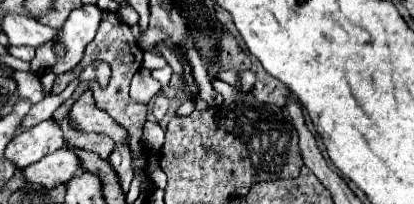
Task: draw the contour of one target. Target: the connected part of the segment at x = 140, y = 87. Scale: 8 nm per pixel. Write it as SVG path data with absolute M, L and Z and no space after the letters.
M140 69L134 79L132 79L132 85L130 85L130 97L134 101L140 101L140 103L150 103L154 95L158 95L160 91L160 83L156 79L152 79L150 71L148 69Z

